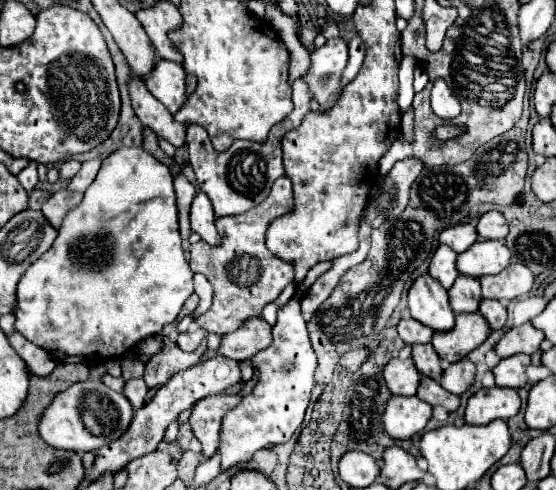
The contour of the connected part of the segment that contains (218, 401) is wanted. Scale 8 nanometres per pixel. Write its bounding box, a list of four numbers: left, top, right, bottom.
[190,373,258,457]

